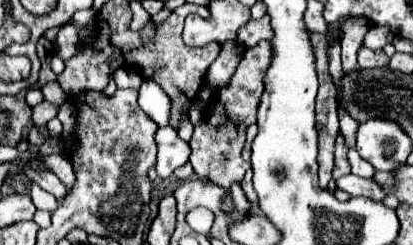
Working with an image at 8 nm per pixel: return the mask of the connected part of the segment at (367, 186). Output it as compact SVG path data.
M353 174L339 178L337 188L345 190L351 196L367 196L371 200L383 200L385 198L385 190L375 180L359 178L359 176L353 176Z

